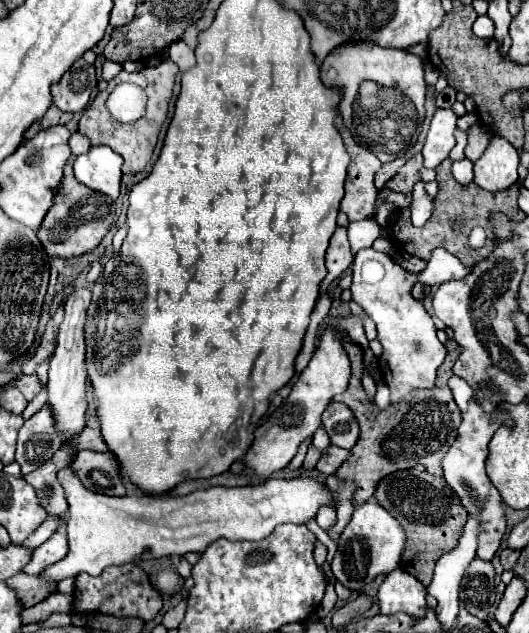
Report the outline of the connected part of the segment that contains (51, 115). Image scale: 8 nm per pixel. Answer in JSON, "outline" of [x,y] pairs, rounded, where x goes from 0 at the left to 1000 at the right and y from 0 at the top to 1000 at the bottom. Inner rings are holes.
{"outline":[[[95,167],[91,177],[79,183],[79,190],[64,193],[64,196],[49,205],[45,215],[64,215],[64,212],[68,212],[72,205],[79,205],[79,202],[91,202],[91,199],[98,199],[98,196],[129,196],[132,190],[136,190],[136,180],[117,177],[117,174],[106,171],[106,167]]]}

